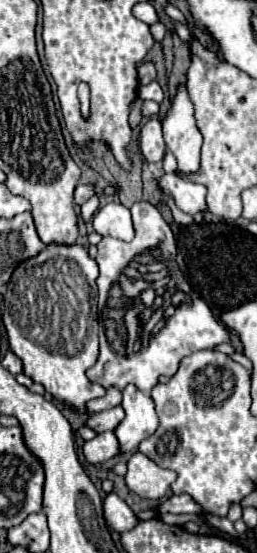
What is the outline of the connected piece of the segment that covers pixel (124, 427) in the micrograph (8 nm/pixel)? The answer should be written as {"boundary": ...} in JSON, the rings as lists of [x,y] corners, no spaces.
{"boundary":[[[127,385],[123,389],[121,407],[125,411],[125,419],[113,433],[119,439],[121,455],[125,455],[131,453],[143,439],[155,433],[159,419],[151,395],[139,391],[135,385]]]}

